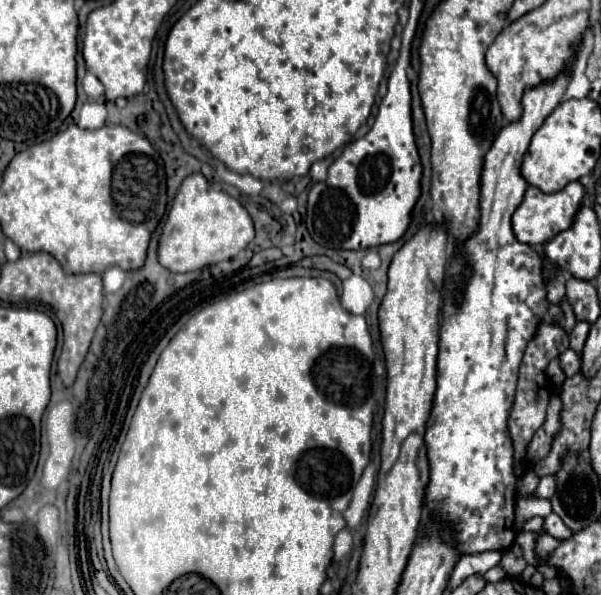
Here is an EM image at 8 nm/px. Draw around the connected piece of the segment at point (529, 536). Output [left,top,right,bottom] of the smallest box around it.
[517,531,539,565]

